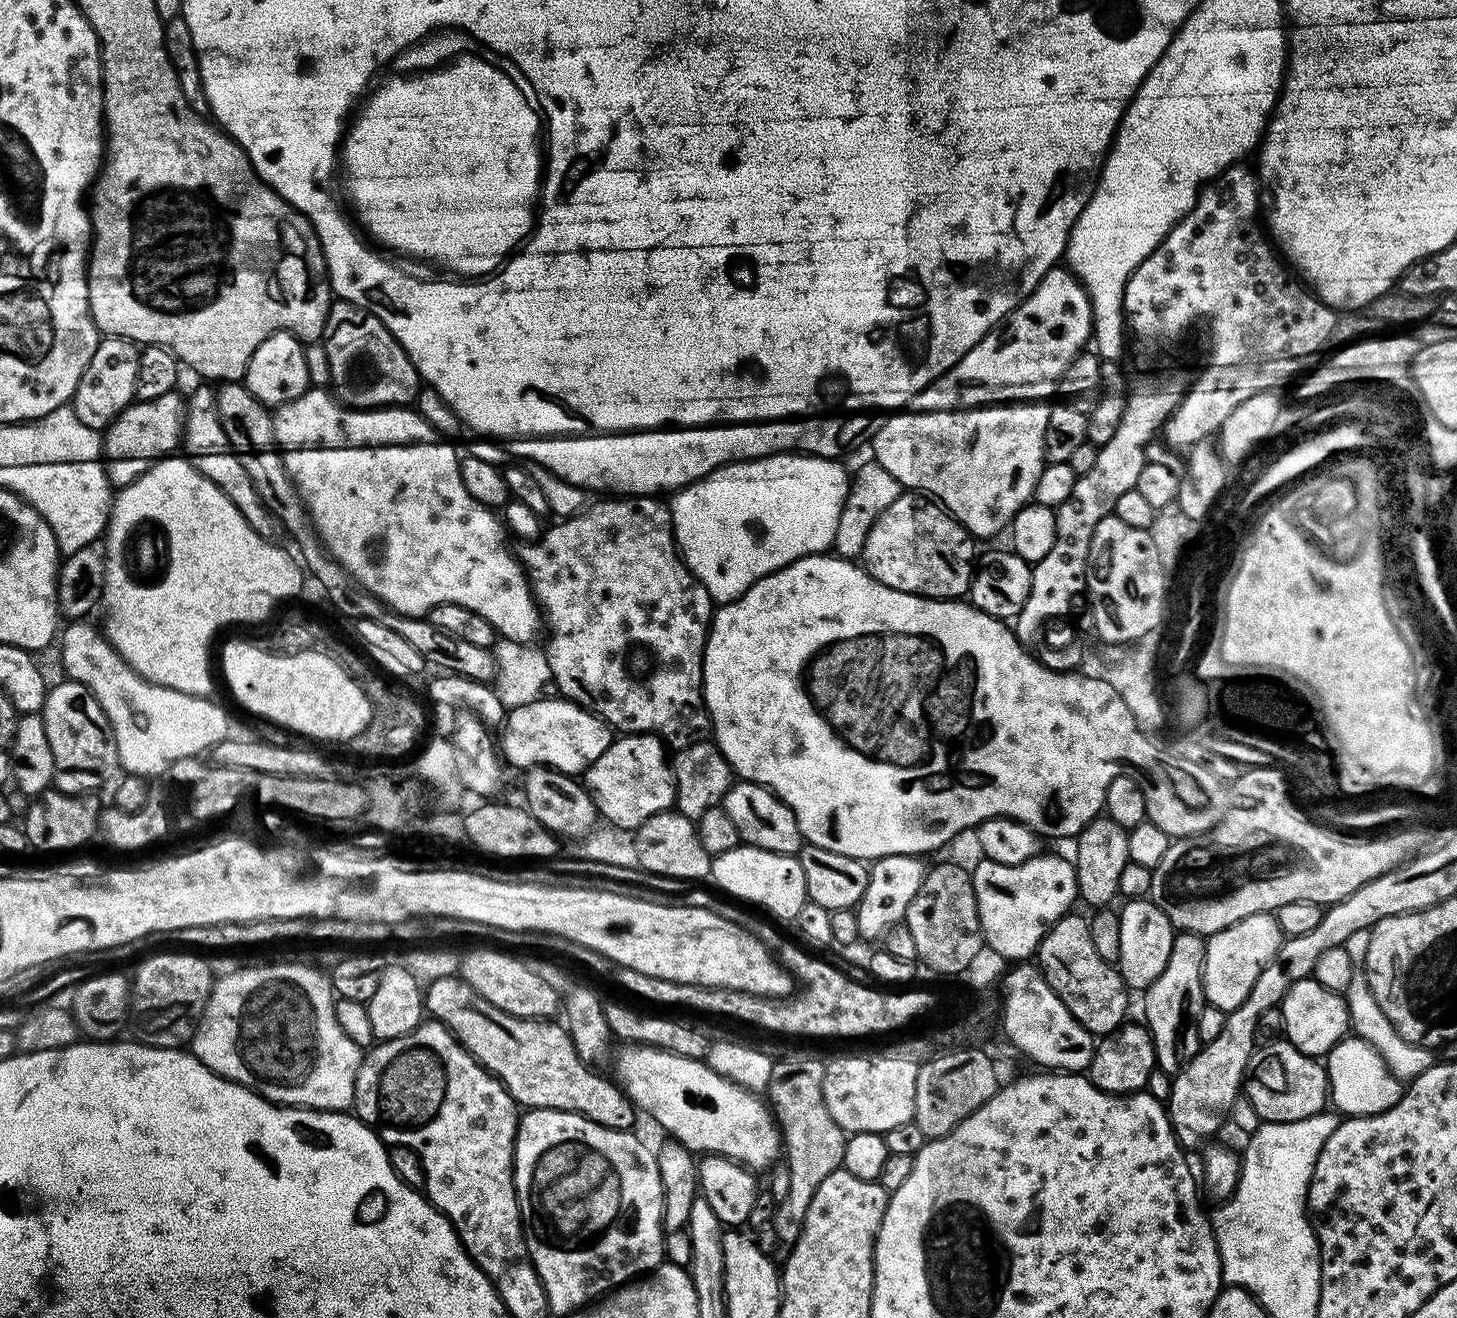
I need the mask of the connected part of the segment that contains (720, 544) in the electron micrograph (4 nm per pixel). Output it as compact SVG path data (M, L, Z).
M777 454L775 456L759 456L757 460L741 460L726 464L722 468L715 468L708 476L703 476L694 484L687 488L679 489L672 500L670 507L670 519L672 531L676 538L682 559L693 576L701 580L706 586L706 590L711 594L713 601L717 605L728 604L732 600L740 599L741 594L763 576L769 576L772 572L777 572L780 568L785 568L787 564L802 559L804 556L814 556L824 554L834 545L836 531L839 528L839 518L842 514L843 504L846 502L850 483L850 472L840 465L841 461L836 458L825 458L811 454Z

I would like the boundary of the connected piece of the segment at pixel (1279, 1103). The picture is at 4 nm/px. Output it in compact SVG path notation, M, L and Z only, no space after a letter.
M1278 1038L1257 1047L1247 1064L1244 1094L1261 1121L1290 1122L1316 1116L1330 1098L1327 1069L1315 1058L1302 1054L1286 1038Z

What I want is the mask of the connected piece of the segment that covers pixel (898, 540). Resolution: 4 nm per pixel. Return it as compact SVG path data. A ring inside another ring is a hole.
M901 494L890 507L881 514L876 521L873 522L872 528L869 530L869 536L865 540L864 551L862 555L863 563L866 565L866 571L872 579L877 580L879 584L885 584L887 588L893 588L899 592L912 592L916 596L931 598L934 600L955 600L963 597L972 586L974 577L974 567L972 568L972 543L973 537L967 528L960 525L953 517L952 513L945 510L939 503L928 502L932 504L919 504L916 500L911 500L908 494Z

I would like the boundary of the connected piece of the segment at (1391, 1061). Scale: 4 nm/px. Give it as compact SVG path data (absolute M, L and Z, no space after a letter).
M1362 927L1361 930L1350 934L1344 945L1342 945L1350 957L1352 966L1350 986L1346 993L1350 1028L1353 1033L1368 1040L1383 1055L1385 1062L1397 1079L1403 1082L1411 1082L1424 1073L1427 1068L1432 1067L1434 1052L1431 1048L1424 1048L1421 1044L1412 1044L1404 1038L1372 993L1372 987L1368 985L1367 971L1365 970L1368 963L1371 937L1371 928Z

